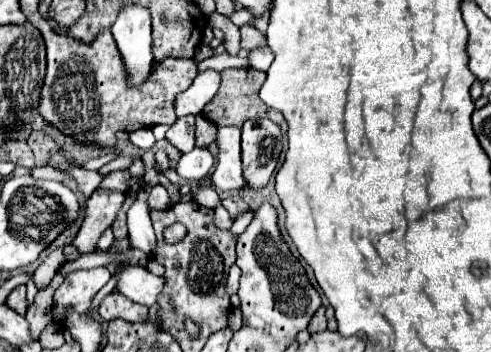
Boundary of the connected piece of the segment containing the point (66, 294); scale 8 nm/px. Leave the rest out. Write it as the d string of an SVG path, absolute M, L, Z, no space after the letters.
M106 267L96 269L80 269L66 275L64 283L54 291L54 307L52 317L56 321L62 319L64 309L70 305L78 313L86 313L92 305L94 295L110 281L110 271Z

